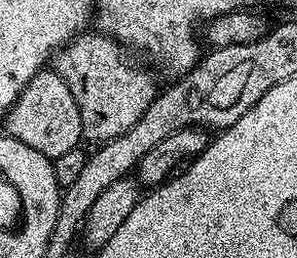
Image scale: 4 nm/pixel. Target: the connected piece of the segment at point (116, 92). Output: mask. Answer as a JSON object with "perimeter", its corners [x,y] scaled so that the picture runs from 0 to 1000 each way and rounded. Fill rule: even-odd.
{"perimeter":[[[333,128],[296,132],[259,136],[239,167],[185,202],[182,267],[195,298],[222,314],[236,360],[249,360],[249,391],[263,391],[263,438],[276,453],[283,539],[310,550],[310,562],[333,562],[384,531],[411,531],[411,516],[424,516],[438,484],[461,477],[465,453],[478,453],[478,438],[505,422],[505,391],[519,391],[519,376],[532,364],[532,333],[525,337],[522,314],[512,310],[515,279],[508,271],[498,279],[485,260],[455,260],[418,217],[428,213],[421,186],[407,182],[387,151]]]}

